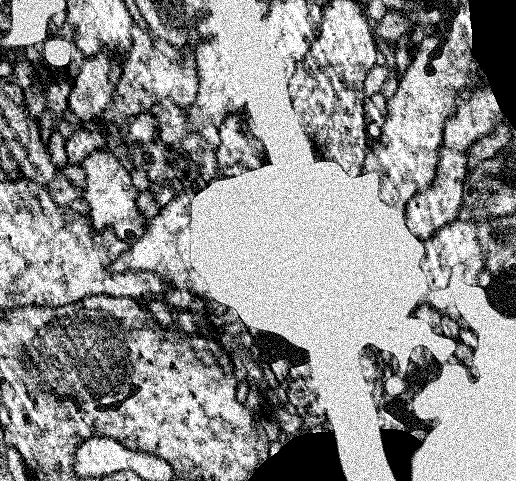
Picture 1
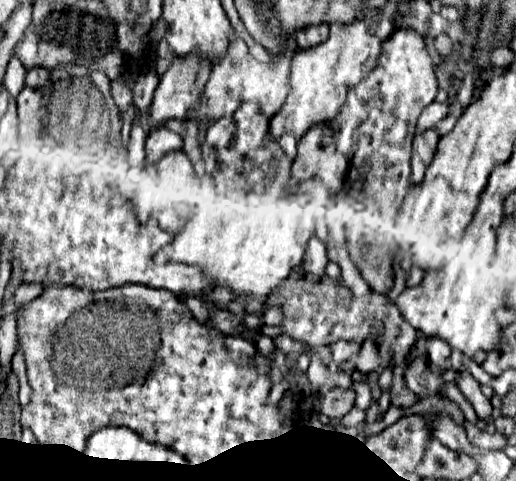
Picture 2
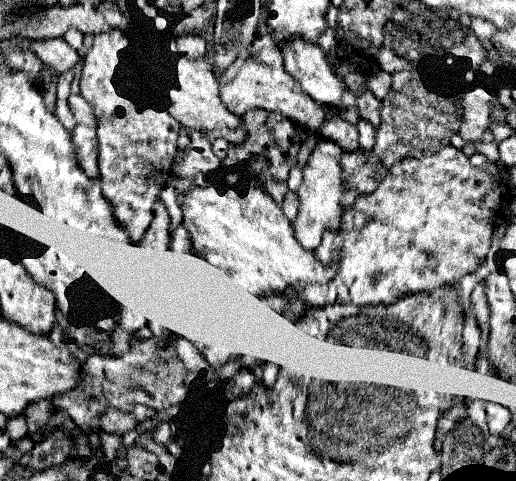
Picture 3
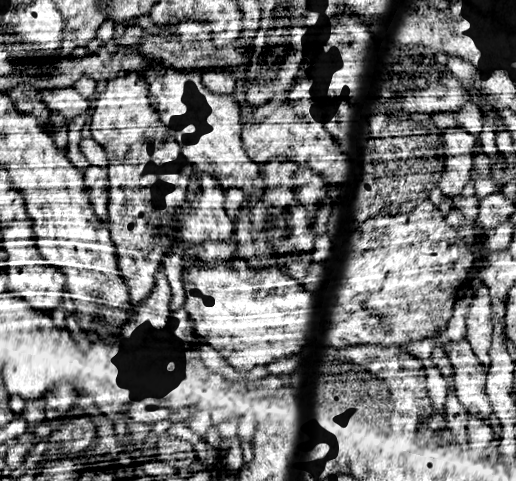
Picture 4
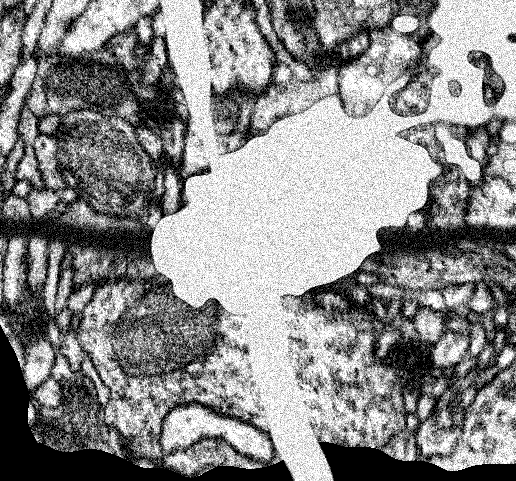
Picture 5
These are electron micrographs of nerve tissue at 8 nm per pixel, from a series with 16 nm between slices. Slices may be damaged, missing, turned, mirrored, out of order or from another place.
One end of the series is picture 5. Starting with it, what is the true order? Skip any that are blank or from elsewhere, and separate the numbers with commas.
5, 2, 1, 4, 3

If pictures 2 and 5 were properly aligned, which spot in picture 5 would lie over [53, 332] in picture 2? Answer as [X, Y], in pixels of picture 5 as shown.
[110, 333]

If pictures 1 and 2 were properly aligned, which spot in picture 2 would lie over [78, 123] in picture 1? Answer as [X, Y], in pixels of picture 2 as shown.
[160, 120]

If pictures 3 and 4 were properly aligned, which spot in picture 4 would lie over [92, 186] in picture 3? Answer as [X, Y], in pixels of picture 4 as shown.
[102, 227]

